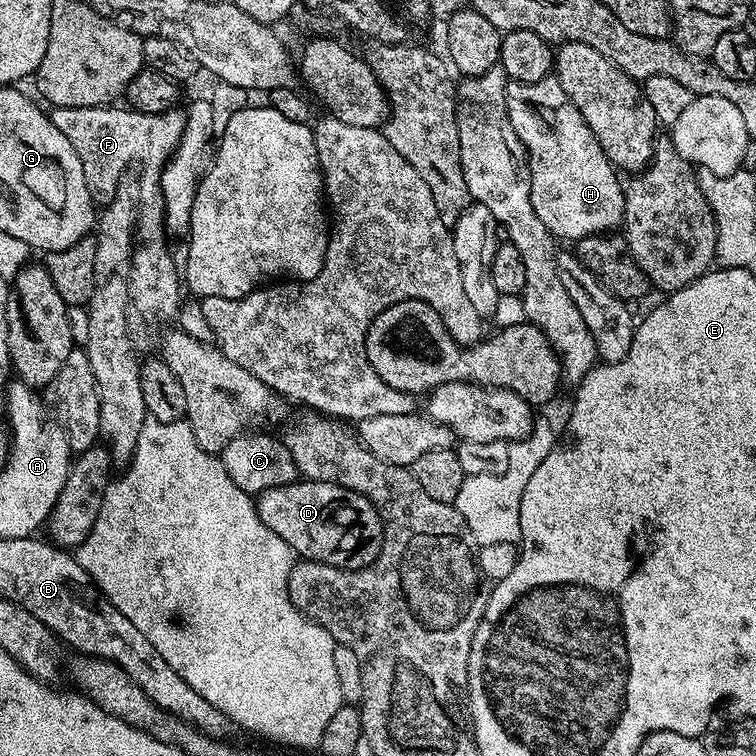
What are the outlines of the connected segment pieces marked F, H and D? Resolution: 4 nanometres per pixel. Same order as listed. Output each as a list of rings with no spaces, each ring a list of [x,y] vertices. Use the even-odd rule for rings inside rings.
[[[62,106],[61,108],[52,108],[50,115],[54,126],[58,126],[58,130],[62,130],[62,134],[66,134],[66,138],[70,138],[70,146],[74,146],[74,154],[78,154],[78,158],[82,158],[82,174],[86,174],[86,186],[90,190],[90,198],[92,203],[97,206],[108,205],[115,197],[117,189],[121,187],[122,181],[120,179],[124,176],[124,171],[127,170],[131,164],[140,164],[140,186],[138,185],[138,203],[139,216],[136,219],[135,227],[135,244],[132,250],[132,272],[129,274],[129,302],[131,307],[128,310],[128,323],[131,329],[131,338],[137,345],[148,344],[152,340],[152,331],[156,328],[156,316],[172,316],[180,308],[180,288],[182,292],[182,276],[178,271],[178,264],[176,268],[176,260],[172,257],[172,252],[168,249],[168,240],[170,241],[169,233],[164,226],[164,213],[166,211],[164,206],[164,195],[160,189],[160,175],[164,172],[164,166],[176,154],[176,148],[180,144],[180,139],[184,133],[185,126],[188,125],[188,117],[183,107],[177,106],[166,110],[162,114],[146,114],[145,112],[137,112],[131,106],[123,106],[124,108],[116,108],[117,106],[101,106],[98,108],[75,108],[74,106]]]
[[[548,75],[544,80],[538,82],[518,82],[511,81],[506,86],[506,106],[508,107],[508,121],[510,126],[514,126],[514,130],[518,134],[520,141],[524,143],[524,150],[528,157],[528,181],[530,182],[530,206],[534,206],[534,214],[538,218],[542,218],[542,226],[546,226],[546,230],[550,230],[553,236],[561,241],[569,240],[575,242],[586,238],[587,236],[598,236],[601,234],[611,233],[613,230],[619,229],[624,222],[624,189],[623,183],[616,181],[618,177],[617,169],[606,159],[604,151],[599,142],[594,138],[594,134],[590,130],[590,126],[582,118],[582,114],[572,105],[570,98],[566,94],[566,90],[562,90],[562,86],[556,80],[555,75]]]
[[[297,478],[293,484],[259,493],[255,502],[262,522],[290,545],[297,557],[353,572],[373,564],[382,550],[384,523],[376,507],[362,494],[334,482]]]

